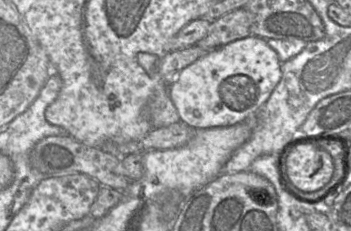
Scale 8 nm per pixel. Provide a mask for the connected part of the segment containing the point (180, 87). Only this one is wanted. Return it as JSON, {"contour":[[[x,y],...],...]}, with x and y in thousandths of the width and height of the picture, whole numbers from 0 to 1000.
{"contour":[[[712,152],[627,208],[593,221],[578,247],[524,294],[481,368],[481,416],[513,524],[558,558],[664,545],[726,489],[758,446],[803,333],[803,268],[755,169]]]}

